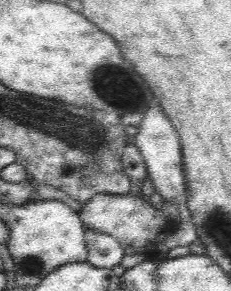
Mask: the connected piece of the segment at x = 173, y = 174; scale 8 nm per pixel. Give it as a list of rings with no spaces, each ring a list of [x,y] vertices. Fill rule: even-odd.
[[[157,103],[147,109],[142,123],[138,125],[138,133],[136,133],[135,146],[140,151],[141,157],[144,159],[147,175],[149,175],[154,189],[158,195],[174,205],[180,205],[186,201],[186,176],[184,175],[183,150],[179,133],[174,129],[169,117]]]

